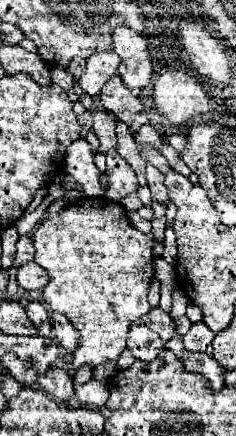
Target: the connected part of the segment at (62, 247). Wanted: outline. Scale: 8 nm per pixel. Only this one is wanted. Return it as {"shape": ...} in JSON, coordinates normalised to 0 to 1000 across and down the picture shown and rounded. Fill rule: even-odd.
{"shape":[[[364,454],[305,463],[258,489],[225,491],[225,500],[178,509],[144,528],[136,550],[153,569],[144,601],[195,615],[195,624],[212,628],[212,647],[178,665],[186,688],[203,693],[212,711],[288,725],[339,766],[331,803],[305,807],[314,849],[339,849],[356,835],[415,839],[466,826],[492,830],[534,798],[534,766],[551,743],[602,729],[619,716],[636,716],[619,674],[653,633],[653,587],[644,587],[653,541],[568,523],[534,500],[534,482],[500,463],[441,459],[432,472],[424,463]]]}

